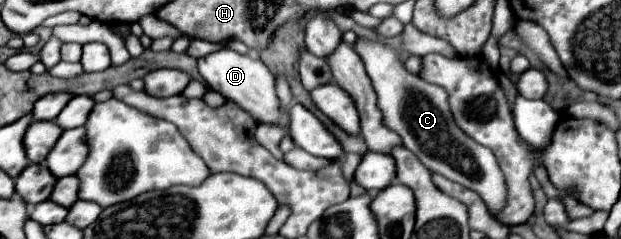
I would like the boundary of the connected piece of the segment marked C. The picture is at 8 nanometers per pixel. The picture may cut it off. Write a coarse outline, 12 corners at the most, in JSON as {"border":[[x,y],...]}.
{"border":[[357,40],[387,126],[497,214],[505,178],[455,126],[441,86]]}

